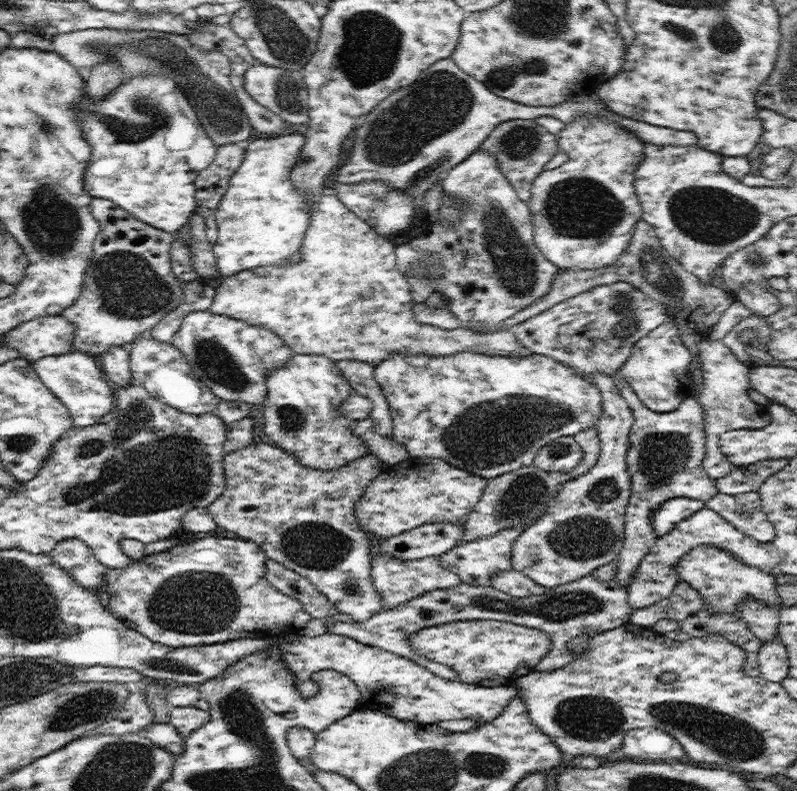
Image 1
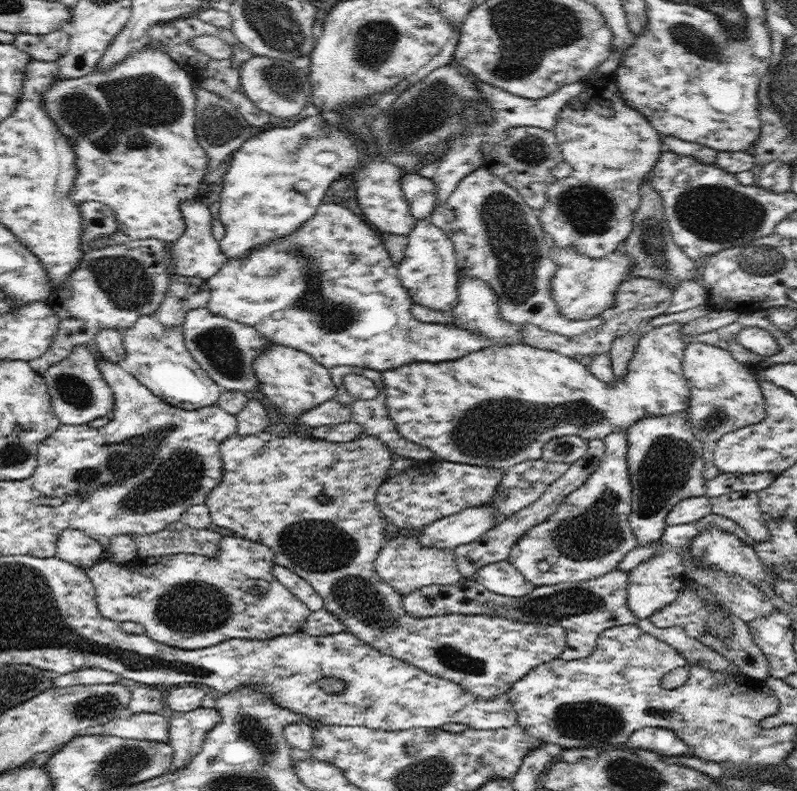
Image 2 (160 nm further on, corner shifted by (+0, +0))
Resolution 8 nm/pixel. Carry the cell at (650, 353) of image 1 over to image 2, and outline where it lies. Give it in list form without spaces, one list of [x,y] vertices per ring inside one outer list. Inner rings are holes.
[[[673,322],[672,324],[663,324],[662,326],[654,326],[648,328],[640,335],[639,343],[633,350],[631,361],[629,362],[628,372],[622,381],[614,381],[611,385],[604,382],[598,382],[596,376],[590,373],[589,366],[584,366],[572,358],[558,351],[549,351],[546,349],[536,348],[528,343],[513,343],[510,346],[490,345],[486,348],[465,353],[462,358],[456,360],[446,360],[439,363],[413,362],[412,364],[404,364],[398,368],[384,370],[382,373],[382,382],[386,389],[387,399],[386,406],[389,410],[389,417],[395,422],[397,431],[408,442],[421,444],[428,447],[436,455],[436,458],[457,462],[460,464],[471,464],[474,466],[483,466],[488,468],[497,468],[508,470],[515,464],[524,462],[525,460],[536,460],[541,458],[543,446],[554,437],[564,435],[578,435],[584,440],[592,440],[593,438],[606,438],[619,428],[627,428],[633,426],[641,417],[649,415],[666,415],[676,414],[687,410],[690,402],[690,389],[688,381],[683,374],[682,364],[683,354],[685,351],[685,342],[681,338],[681,328],[684,324]]]

